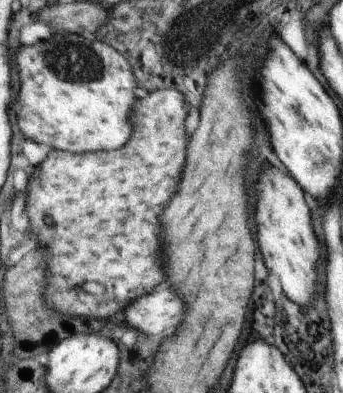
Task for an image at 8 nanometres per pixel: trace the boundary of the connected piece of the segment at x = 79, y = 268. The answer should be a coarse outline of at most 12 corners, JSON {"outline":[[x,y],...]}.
{"outline":[[185,100],[135,101],[119,150],[51,150],[25,190],[44,302],[149,294]]}

